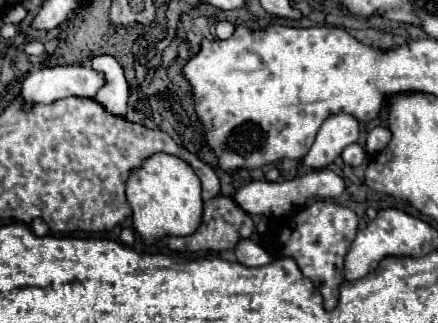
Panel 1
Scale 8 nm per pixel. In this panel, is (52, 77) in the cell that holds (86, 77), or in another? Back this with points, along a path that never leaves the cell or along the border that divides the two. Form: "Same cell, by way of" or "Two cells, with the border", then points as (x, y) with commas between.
Same cell, by way of (69, 74)

